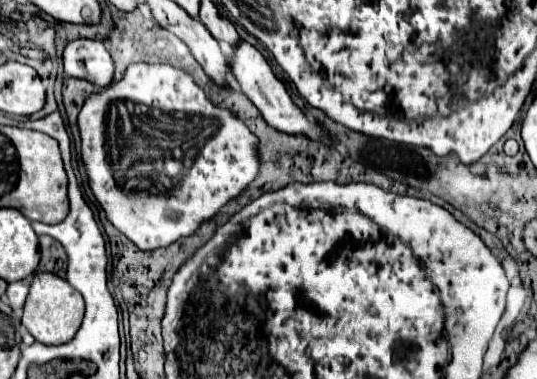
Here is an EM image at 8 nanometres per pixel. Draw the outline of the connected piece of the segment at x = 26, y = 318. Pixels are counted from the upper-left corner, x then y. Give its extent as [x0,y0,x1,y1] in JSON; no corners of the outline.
[22,272,84,346]

